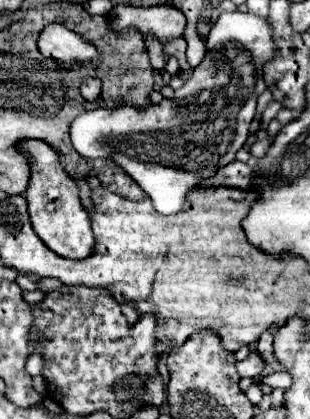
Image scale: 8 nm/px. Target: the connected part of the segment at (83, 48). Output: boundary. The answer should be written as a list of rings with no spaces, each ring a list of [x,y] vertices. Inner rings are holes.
[[[49,24],[39,36],[39,52],[45,58],[53,58],[61,68],[69,70],[75,62],[87,62],[97,58],[97,48],[77,32],[63,24]]]

